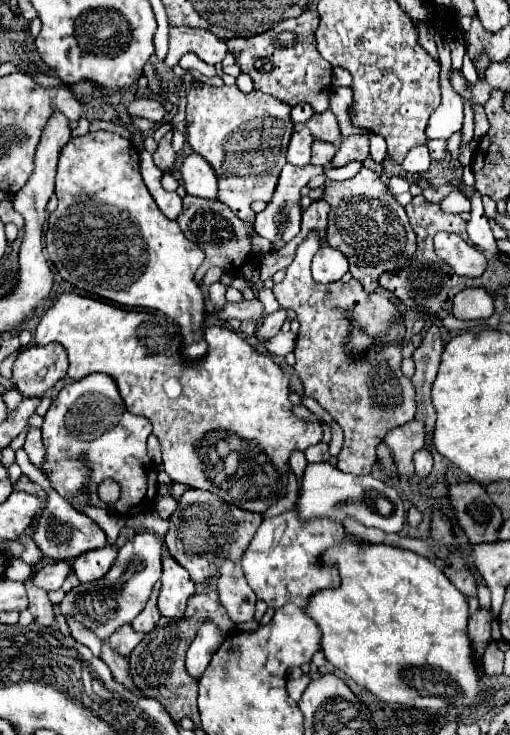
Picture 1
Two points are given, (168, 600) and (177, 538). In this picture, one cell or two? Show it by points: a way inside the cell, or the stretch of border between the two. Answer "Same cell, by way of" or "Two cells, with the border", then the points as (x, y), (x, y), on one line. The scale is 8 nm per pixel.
Two cells, with the border (165, 547), (168, 549), (169, 555), (181, 567), (184, 567), (185, 571), (188, 571), (190, 578), (195, 583)

